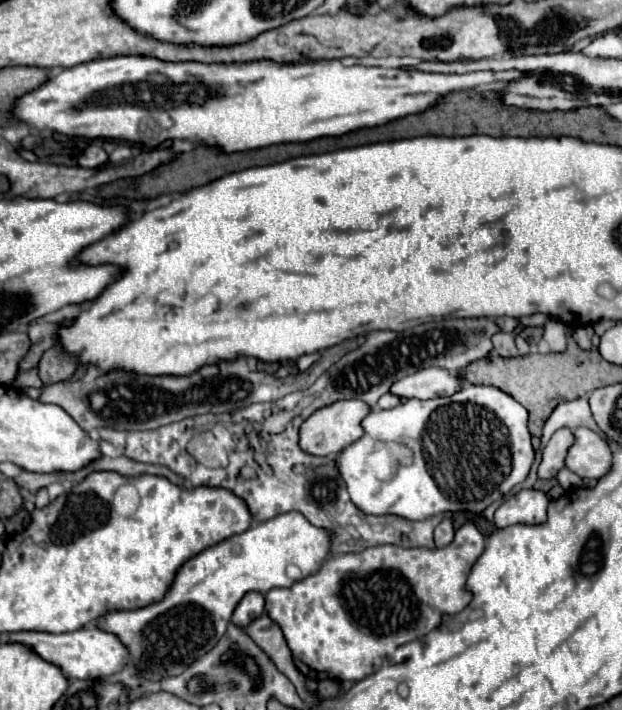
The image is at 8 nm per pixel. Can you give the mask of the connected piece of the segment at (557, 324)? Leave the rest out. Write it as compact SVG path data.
M548 319L544 323L544 339L550 351L564 351L566 349L566 325L558 319Z

